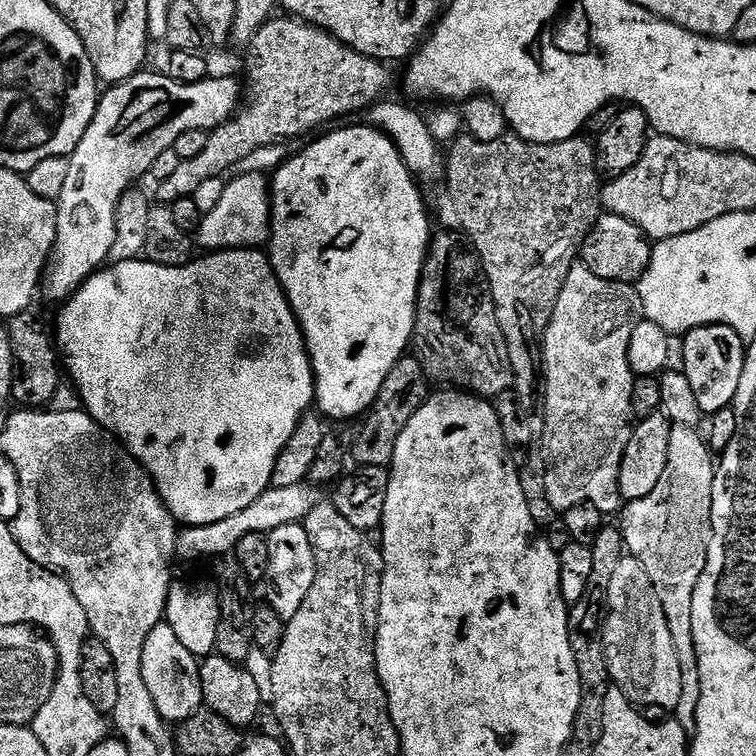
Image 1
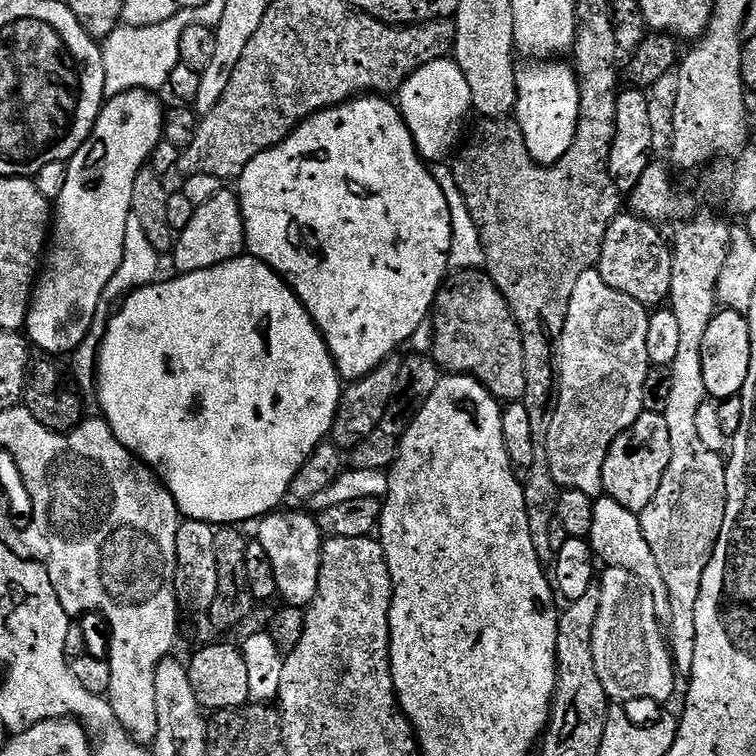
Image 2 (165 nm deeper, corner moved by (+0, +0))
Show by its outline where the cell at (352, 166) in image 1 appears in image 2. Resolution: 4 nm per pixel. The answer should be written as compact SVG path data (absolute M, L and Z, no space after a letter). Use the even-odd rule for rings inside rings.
M375 94L357 96L355 100L347 100L345 104L338 104L335 108L316 112L310 119L301 122L282 143L258 154L258 158L254 158L254 162L250 162L246 170L242 170L238 181L238 195L244 219L247 255L274 269L300 299L315 322L316 329L323 334L332 361L340 372L341 381L361 380L382 361L389 359L395 353L392 352L395 348L400 348L403 344L405 347L412 335L425 327L436 303L436 296L450 272L448 255L452 241L452 215L446 202L446 194L442 194L442 186L438 186L433 169L420 157L420 151L416 148L399 107L391 99Z

